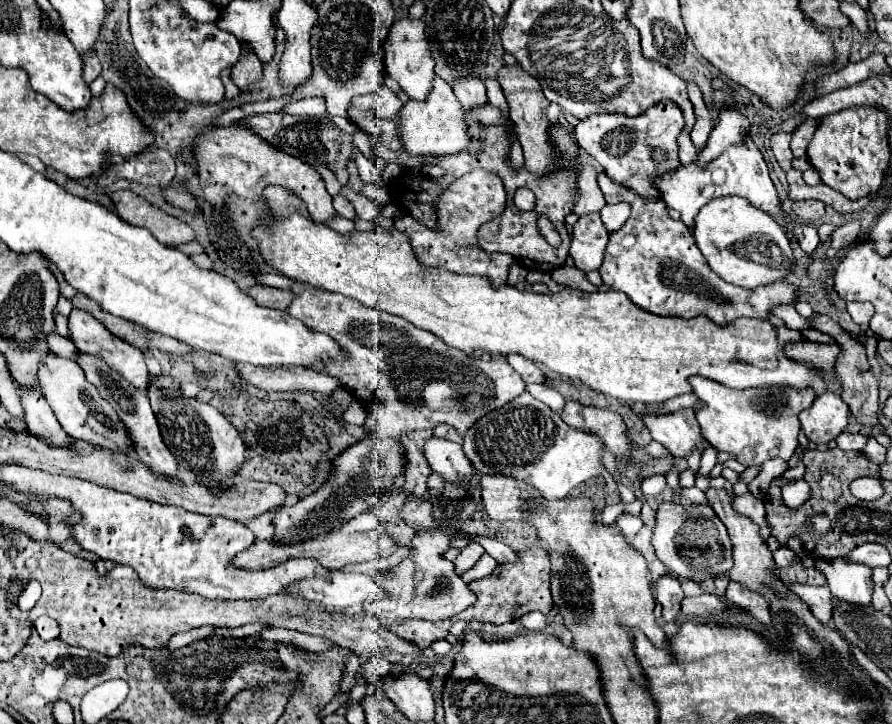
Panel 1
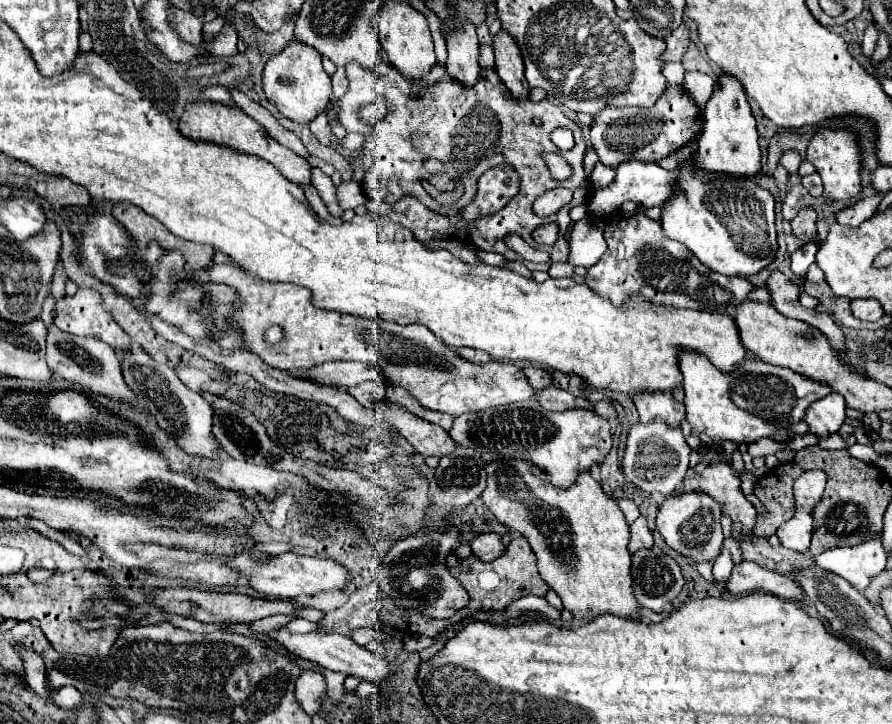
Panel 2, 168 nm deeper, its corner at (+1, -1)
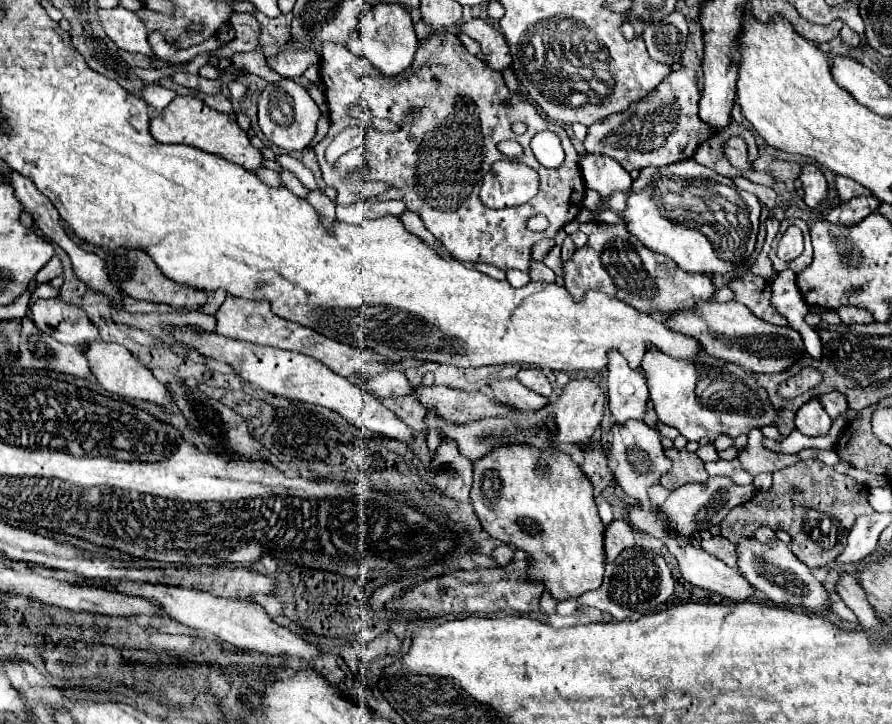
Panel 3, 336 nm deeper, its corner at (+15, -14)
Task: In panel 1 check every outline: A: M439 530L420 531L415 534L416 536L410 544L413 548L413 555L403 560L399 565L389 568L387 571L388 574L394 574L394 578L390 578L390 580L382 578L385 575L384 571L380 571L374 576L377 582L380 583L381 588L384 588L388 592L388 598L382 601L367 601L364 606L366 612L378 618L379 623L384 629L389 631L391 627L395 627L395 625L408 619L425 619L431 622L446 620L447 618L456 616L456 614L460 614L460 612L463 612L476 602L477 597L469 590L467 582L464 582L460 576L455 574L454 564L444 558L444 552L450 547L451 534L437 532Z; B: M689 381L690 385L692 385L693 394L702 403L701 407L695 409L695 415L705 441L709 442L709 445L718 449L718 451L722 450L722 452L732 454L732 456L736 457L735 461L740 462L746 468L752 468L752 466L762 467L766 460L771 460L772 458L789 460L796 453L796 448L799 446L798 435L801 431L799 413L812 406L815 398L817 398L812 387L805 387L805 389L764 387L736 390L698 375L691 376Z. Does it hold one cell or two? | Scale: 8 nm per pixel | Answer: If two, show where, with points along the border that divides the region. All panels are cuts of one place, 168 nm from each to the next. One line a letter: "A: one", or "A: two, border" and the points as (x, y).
A: one
B: one

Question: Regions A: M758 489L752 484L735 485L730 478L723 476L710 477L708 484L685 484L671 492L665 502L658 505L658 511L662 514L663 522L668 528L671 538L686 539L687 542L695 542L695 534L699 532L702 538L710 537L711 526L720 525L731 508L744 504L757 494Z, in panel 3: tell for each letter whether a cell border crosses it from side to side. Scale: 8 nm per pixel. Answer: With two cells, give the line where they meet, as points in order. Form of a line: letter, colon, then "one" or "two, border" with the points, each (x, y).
A: one

